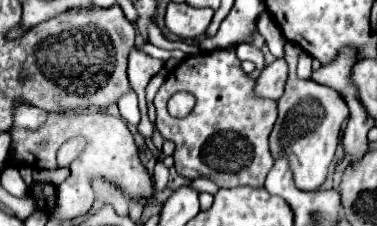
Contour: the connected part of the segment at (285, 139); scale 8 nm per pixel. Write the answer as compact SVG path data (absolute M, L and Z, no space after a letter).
M286 42L284 60L288 62L288 80L282 98L278 100L278 120L270 134L270 152L274 158L286 158L294 174L294 182L300 190L318 190L328 174L330 162L338 146L338 134L342 122L348 120L350 110L344 98L328 86L316 84L314 80L300 80L296 76L296 62L302 48Z

